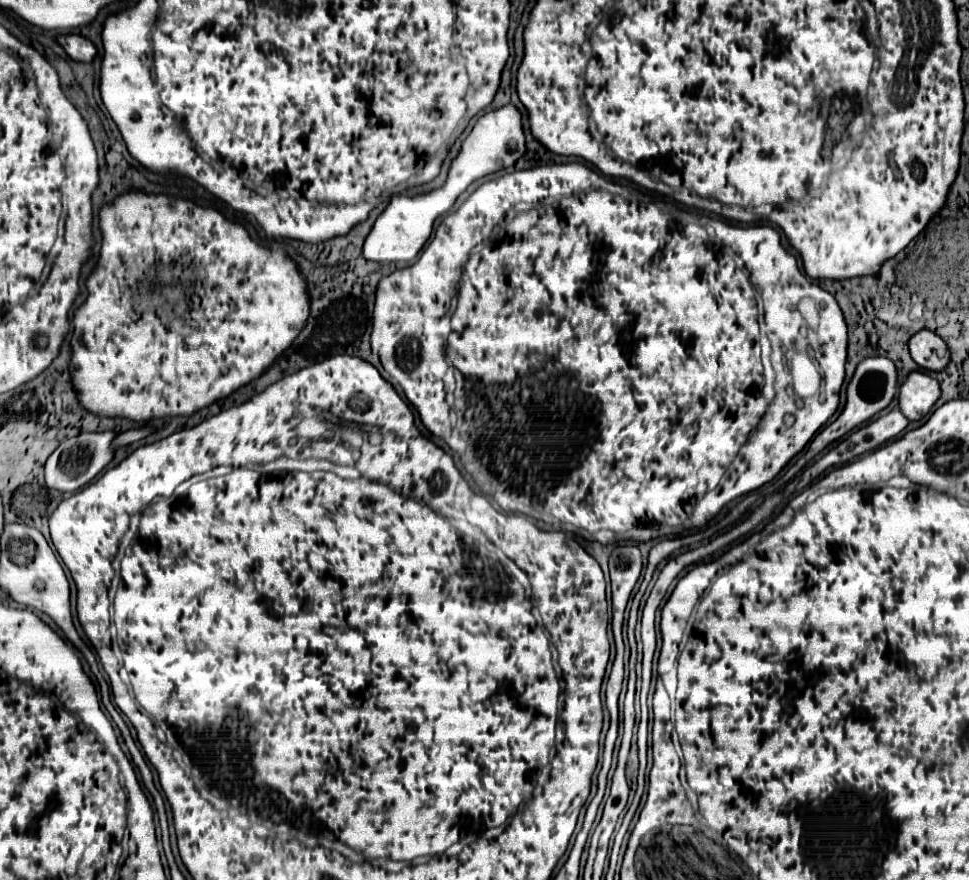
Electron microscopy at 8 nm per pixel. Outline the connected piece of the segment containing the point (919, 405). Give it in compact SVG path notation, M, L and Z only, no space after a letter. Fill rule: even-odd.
M913 370L899 386L899 410L909 420L921 420L937 402L939 382L921 370Z

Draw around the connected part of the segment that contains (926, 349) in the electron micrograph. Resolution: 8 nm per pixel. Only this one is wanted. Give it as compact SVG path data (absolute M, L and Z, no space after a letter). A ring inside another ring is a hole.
M919 330L911 336L909 354L923 370L943 370L949 362L947 344L931 330Z

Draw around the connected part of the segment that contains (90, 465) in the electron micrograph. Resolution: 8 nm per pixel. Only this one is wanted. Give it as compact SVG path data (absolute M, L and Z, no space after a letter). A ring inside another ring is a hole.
M93 432L93 434L79 434L75 438L65 440L47 460L45 464L45 486L57 492L77 492L85 484L89 484L113 458L113 440L115 432Z

